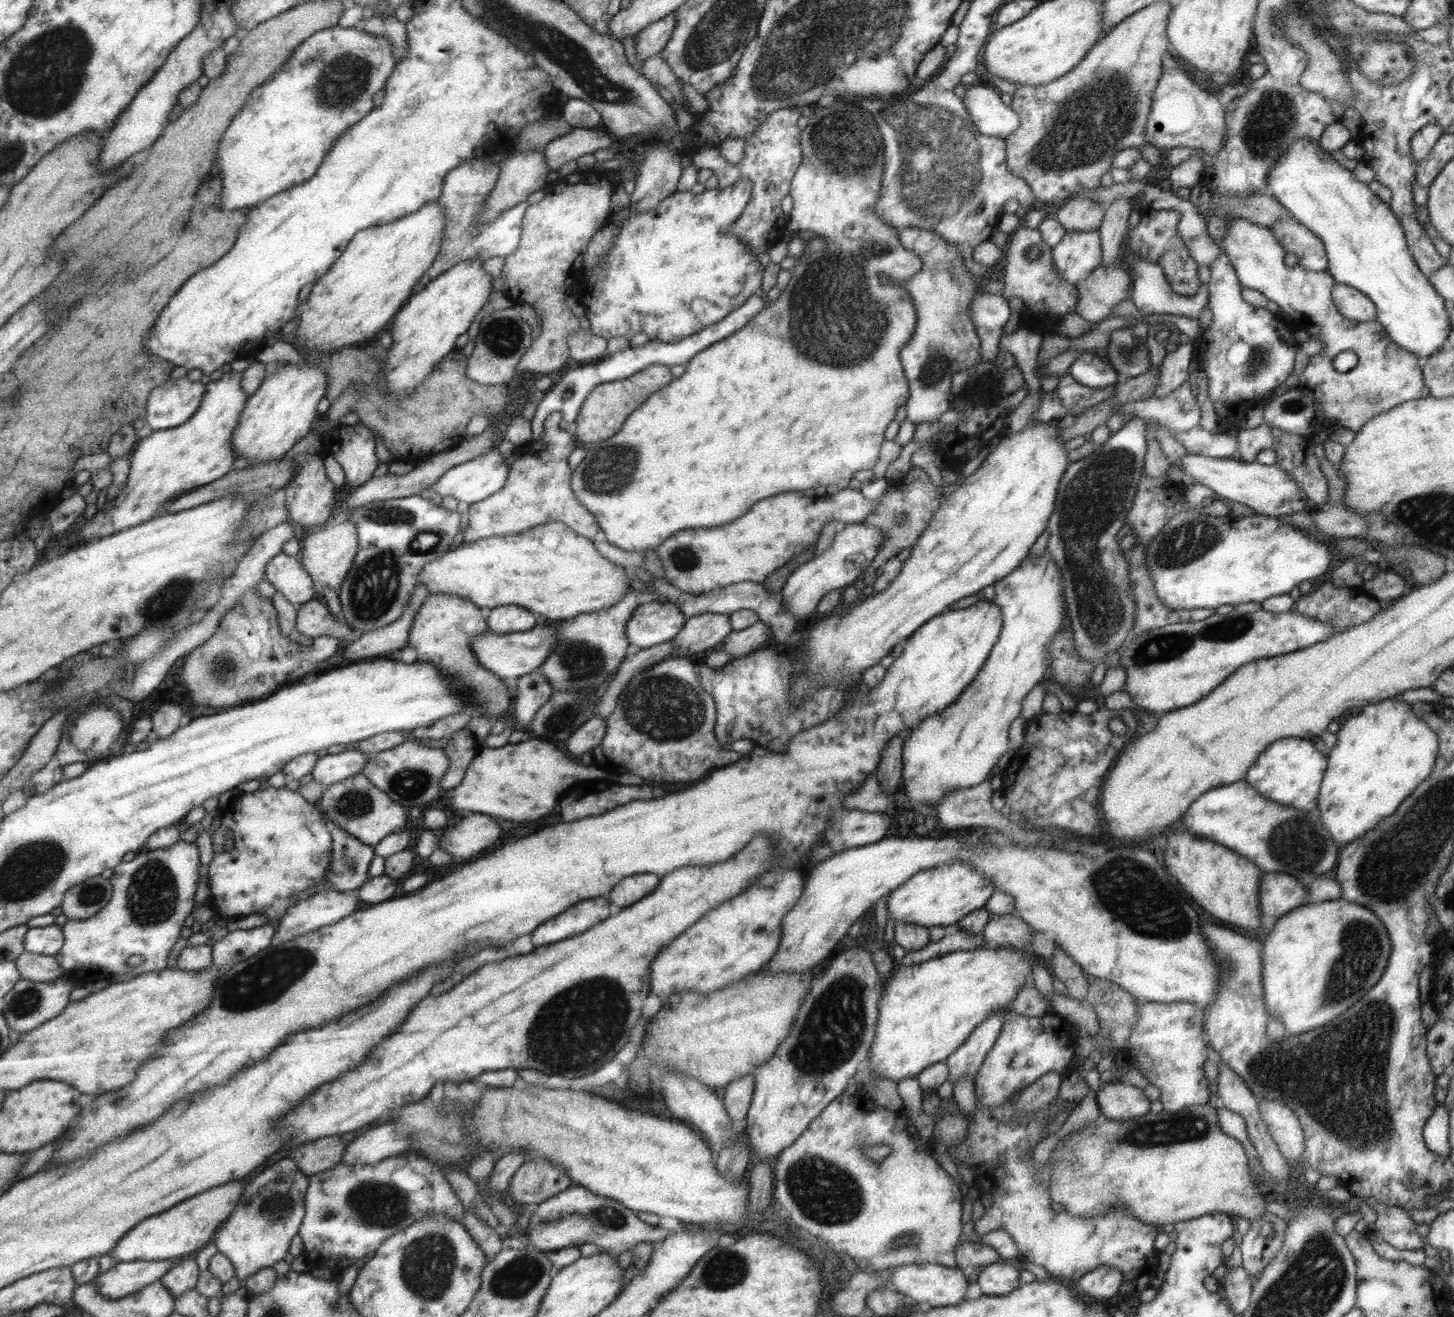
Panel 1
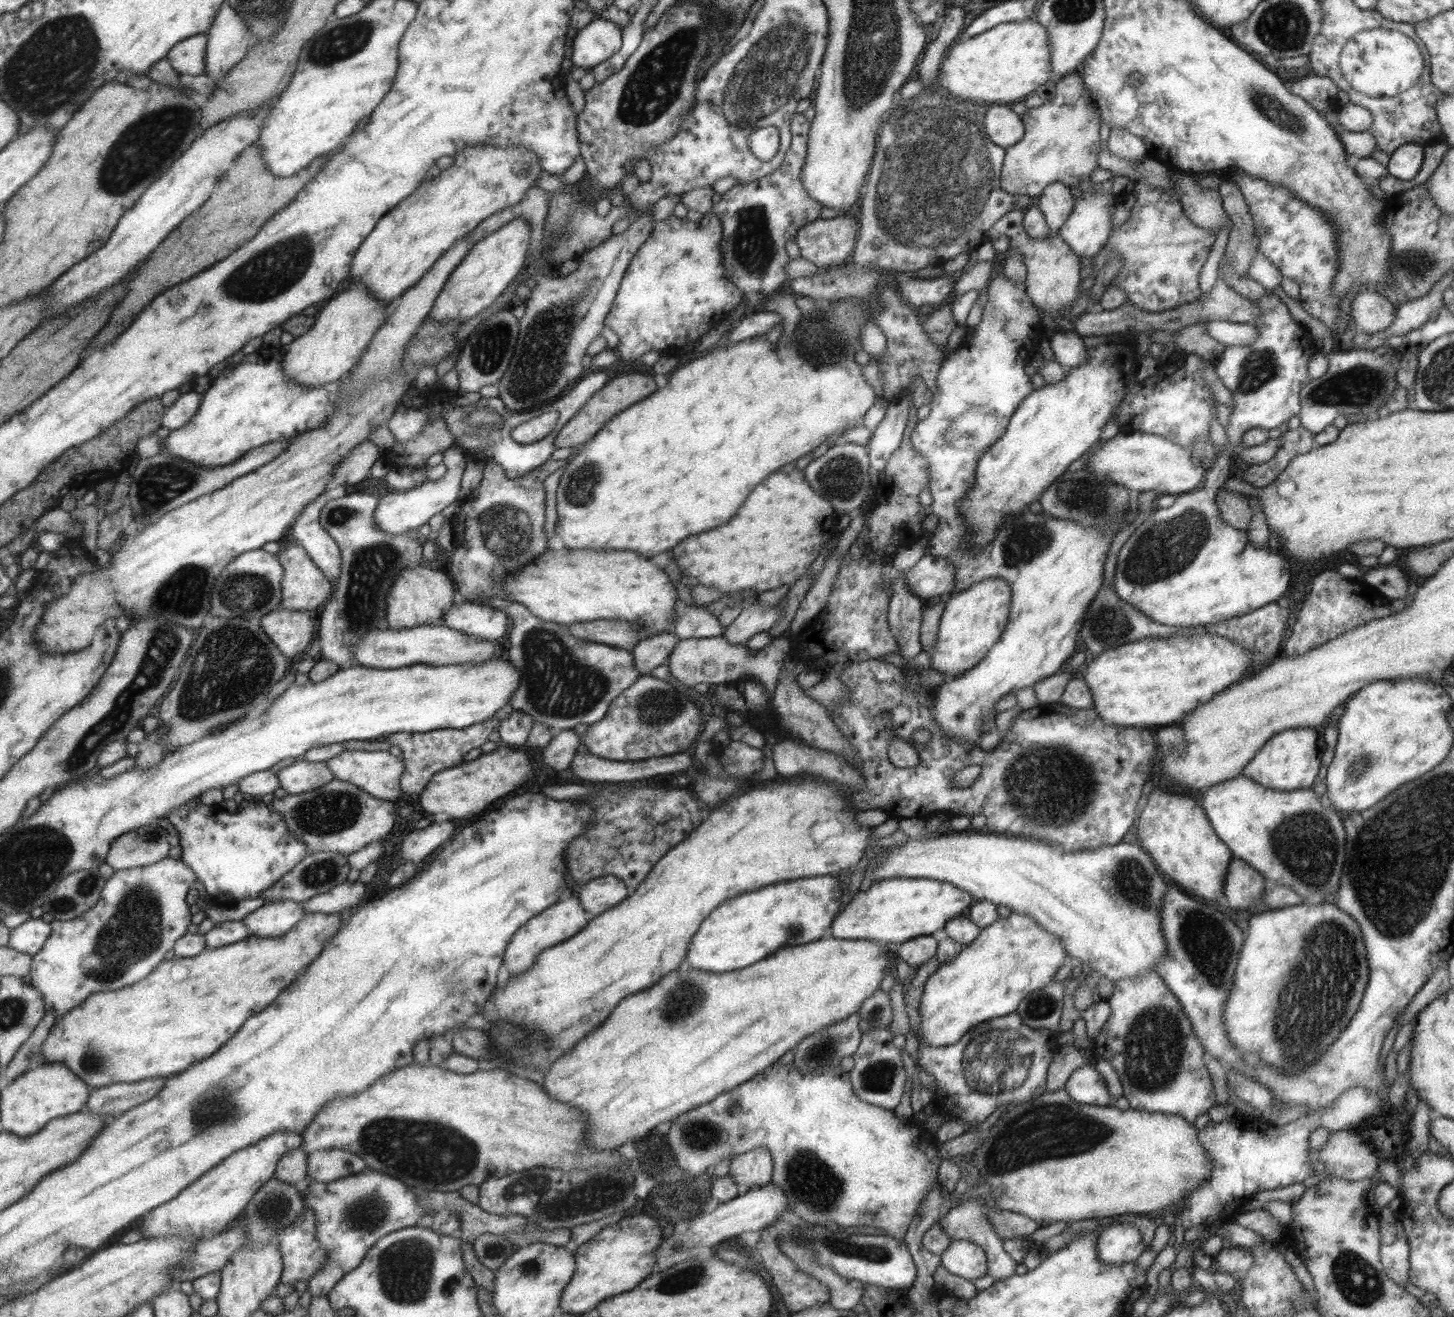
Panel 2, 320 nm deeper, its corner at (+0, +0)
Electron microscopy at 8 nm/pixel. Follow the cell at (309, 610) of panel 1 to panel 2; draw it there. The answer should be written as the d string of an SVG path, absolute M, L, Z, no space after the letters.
M280 608L265 614L257 624L283 656L295 656L303 652L312 641L312 619L315 616L309 610Z

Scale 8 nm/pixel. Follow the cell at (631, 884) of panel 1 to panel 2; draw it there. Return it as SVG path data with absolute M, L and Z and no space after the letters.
M611 875L592 878L575 889L581 908L590 917L601 914L628 897L623 881Z

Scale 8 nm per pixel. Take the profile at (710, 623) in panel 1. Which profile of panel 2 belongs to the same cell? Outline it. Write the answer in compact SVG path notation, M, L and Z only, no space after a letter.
M666 631L637 641L630 653L638 676L649 675L653 668L665 664L673 645L679 640L673 632Z

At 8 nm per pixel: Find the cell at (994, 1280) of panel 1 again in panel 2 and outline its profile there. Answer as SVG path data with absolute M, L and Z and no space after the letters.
M953 1239L940 1254L940 1265L947 1272L970 1281L986 1274L984 1250L967 1240Z

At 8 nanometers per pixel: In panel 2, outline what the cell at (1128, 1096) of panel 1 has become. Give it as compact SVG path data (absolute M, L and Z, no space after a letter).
M1084 1064L1073 1070L1063 1087L1074 1102L1092 1106L1113 1105L1105 1081L1093 1064Z

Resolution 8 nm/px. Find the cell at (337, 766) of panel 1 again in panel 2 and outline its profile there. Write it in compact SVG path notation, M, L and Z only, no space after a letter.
M299 760L276 772L279 788L287 795L299 794L327 784L333 774L325 767L325 762Z

